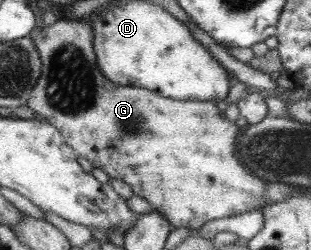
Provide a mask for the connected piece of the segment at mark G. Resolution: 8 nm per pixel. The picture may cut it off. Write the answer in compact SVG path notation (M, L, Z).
M63 17L58 19L49 28L35 28L31 32L30 37L35 43L37 52L39 53L42 62L42 72L35 88L27 98L27 106L34 110L36 114L41 114L43 118L47 118L47 122L52 124L64 138L65 143L69 145L78 156L83 156L85 160L89 160L94 168L99 168L107 173L109 178L120 178L127 182L133 190L135 196L141 196L148 200L158 212L161 212L167 221L173 227L187 227L187 228L201 228L206 222L210 220L217 220L218 218L227 218L228 216L235 216L245 212L259 211L261 205L259 200L265 194L265 188L269 182L252 174L237 158L235 154L235 140L239 134L239 127L235 121L229 121L219 109L217 104L213 101L193 101L193 100L173 100L173 98L165 98L159 94L151 92L151 90L129 87L117 86L113 82L106 80L103 76L99 66L97 66L97 58L94 52L93 36L91 26L85 18L75 19L72 17Z

